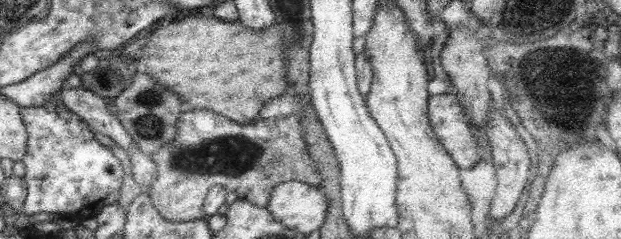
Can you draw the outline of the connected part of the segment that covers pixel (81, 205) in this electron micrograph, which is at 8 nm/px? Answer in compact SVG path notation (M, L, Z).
M58 96L39 107L22 107L20 114L28 136L26 155L23 156L25 174L22 178L27 184L27 199L23 205L26 216L38 213L73 214L79 213L91 219L96 217L105 205L118 204L122 187L122 163L113 151L97 141L90 127L72 111L62 106Z

